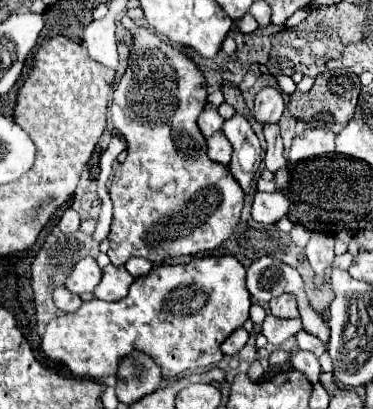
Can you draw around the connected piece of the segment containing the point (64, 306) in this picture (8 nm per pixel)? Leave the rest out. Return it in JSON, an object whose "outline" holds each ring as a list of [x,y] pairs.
{"outline":[[[60,286],[54,290],[54,304],[62,310],[62,312],[76,312],[82,304],[82,298],[78,294],[72,294],[68,288]]]}

